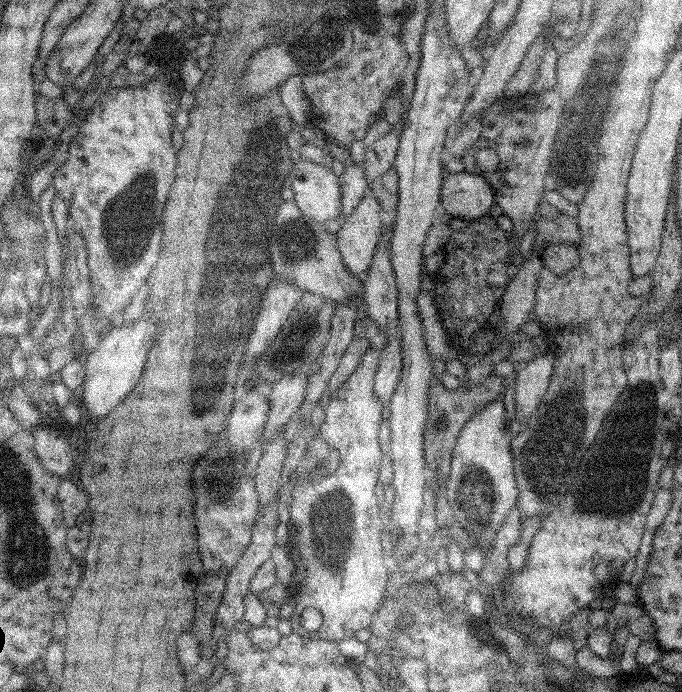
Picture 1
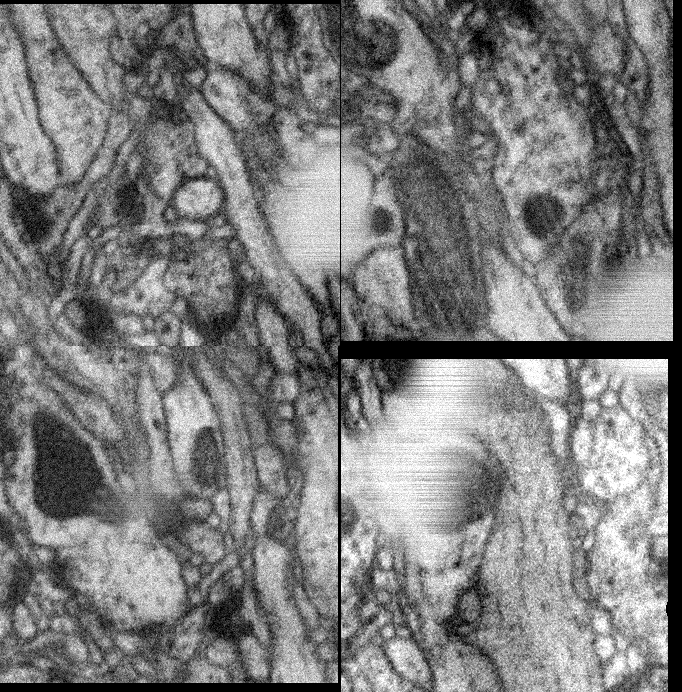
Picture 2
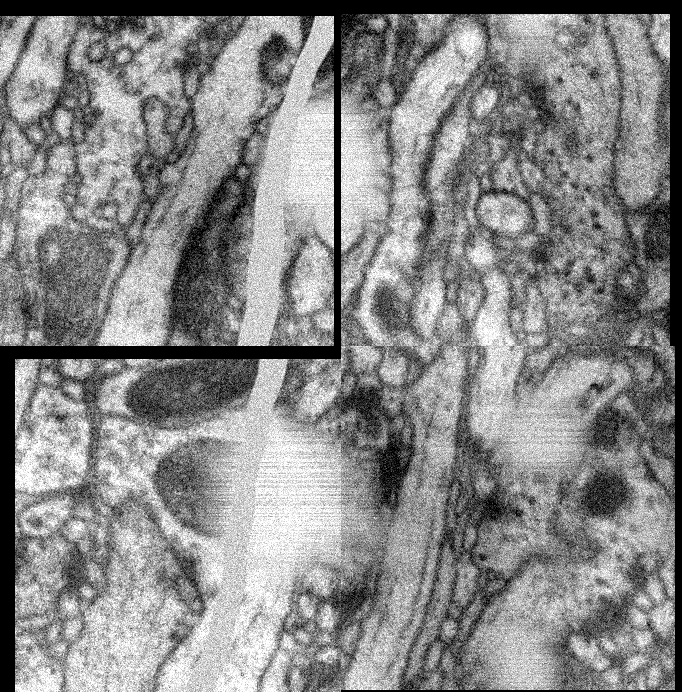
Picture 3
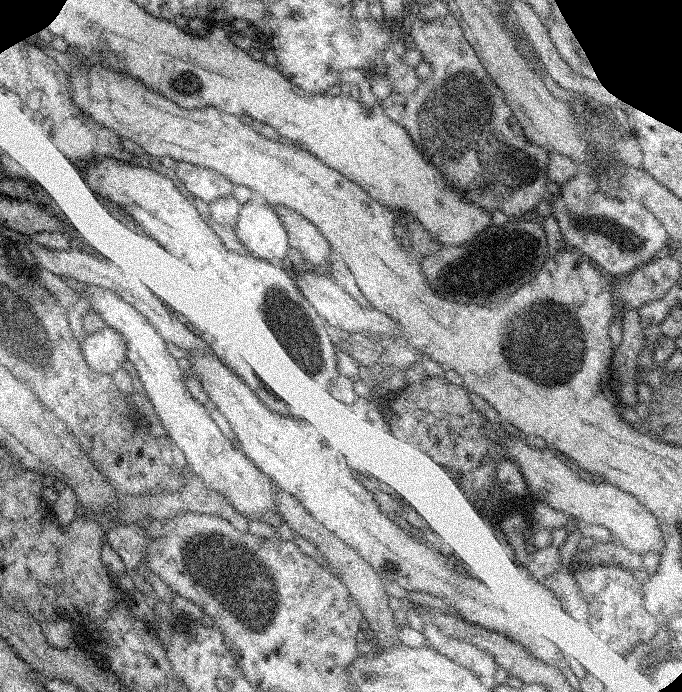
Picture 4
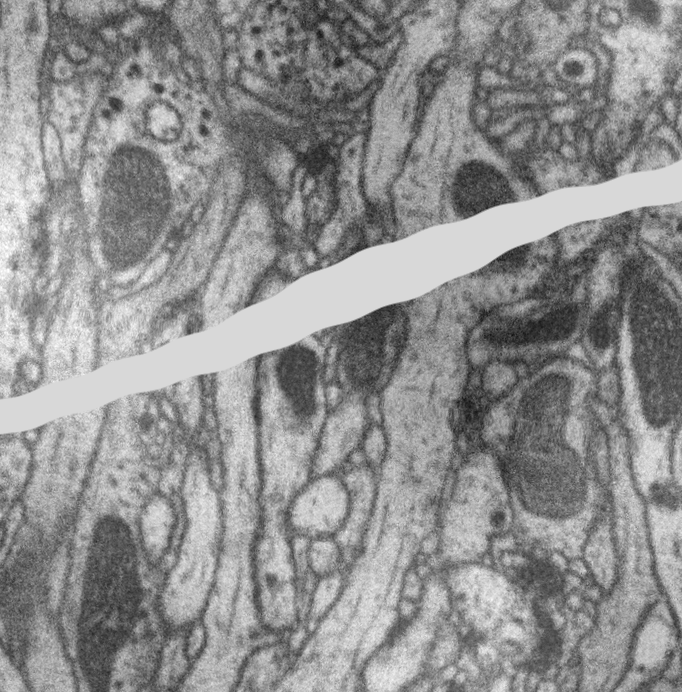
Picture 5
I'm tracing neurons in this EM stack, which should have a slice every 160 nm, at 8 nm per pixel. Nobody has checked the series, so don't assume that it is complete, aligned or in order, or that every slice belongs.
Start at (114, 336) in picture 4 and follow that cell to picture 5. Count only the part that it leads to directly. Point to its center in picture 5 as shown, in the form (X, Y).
(158, 519)

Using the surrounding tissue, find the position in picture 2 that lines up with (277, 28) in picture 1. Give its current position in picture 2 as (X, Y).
(394, 23)

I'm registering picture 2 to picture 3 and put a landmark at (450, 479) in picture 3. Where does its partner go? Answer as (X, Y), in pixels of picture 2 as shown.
(234, 468)

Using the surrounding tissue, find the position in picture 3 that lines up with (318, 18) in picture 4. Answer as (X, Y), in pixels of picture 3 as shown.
(130, 94)

